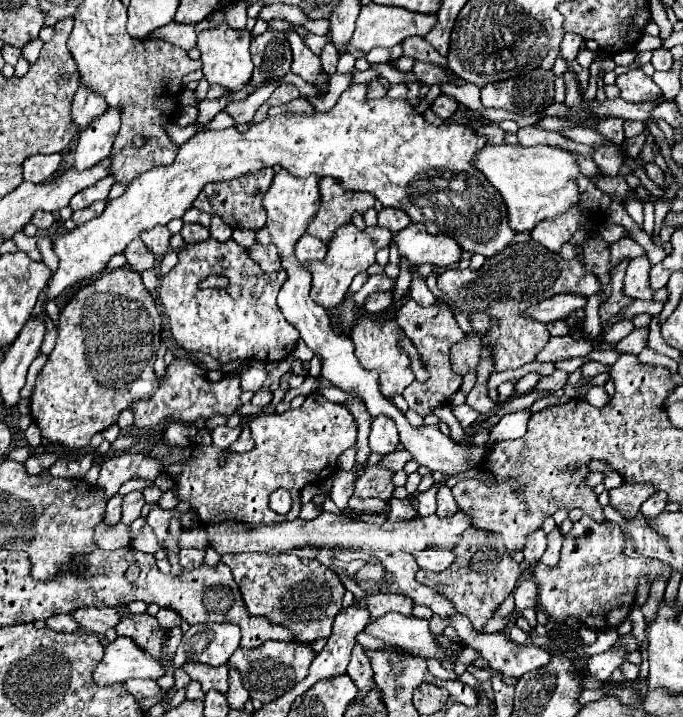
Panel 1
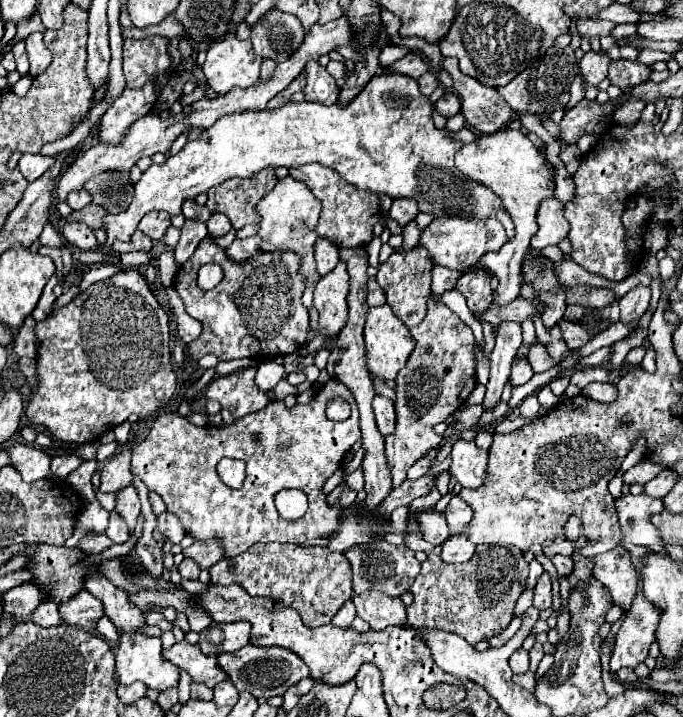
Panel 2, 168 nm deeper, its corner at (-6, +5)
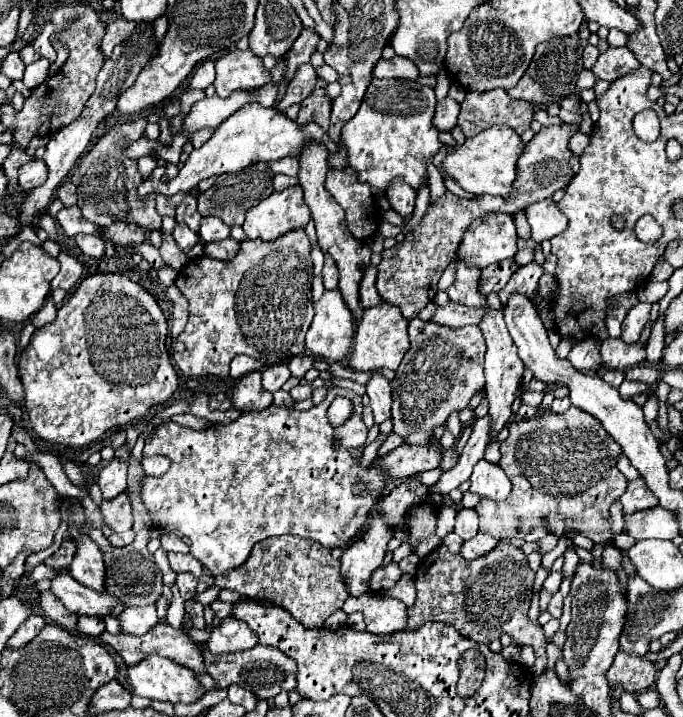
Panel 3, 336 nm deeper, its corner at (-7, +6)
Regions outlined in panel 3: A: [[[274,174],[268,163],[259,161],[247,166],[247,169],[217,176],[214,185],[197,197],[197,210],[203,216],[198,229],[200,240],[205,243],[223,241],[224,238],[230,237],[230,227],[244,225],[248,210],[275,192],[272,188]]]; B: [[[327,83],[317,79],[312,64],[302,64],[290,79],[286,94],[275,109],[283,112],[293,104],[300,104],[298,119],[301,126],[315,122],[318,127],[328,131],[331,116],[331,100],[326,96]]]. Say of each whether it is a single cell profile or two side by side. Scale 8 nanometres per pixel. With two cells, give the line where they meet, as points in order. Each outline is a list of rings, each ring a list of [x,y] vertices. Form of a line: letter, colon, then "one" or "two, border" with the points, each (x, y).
A: two, border (203, 217), (206, 215), (217, 217), (229, 227)
B: two, border (317, 79), (311, 93), (299, 103)

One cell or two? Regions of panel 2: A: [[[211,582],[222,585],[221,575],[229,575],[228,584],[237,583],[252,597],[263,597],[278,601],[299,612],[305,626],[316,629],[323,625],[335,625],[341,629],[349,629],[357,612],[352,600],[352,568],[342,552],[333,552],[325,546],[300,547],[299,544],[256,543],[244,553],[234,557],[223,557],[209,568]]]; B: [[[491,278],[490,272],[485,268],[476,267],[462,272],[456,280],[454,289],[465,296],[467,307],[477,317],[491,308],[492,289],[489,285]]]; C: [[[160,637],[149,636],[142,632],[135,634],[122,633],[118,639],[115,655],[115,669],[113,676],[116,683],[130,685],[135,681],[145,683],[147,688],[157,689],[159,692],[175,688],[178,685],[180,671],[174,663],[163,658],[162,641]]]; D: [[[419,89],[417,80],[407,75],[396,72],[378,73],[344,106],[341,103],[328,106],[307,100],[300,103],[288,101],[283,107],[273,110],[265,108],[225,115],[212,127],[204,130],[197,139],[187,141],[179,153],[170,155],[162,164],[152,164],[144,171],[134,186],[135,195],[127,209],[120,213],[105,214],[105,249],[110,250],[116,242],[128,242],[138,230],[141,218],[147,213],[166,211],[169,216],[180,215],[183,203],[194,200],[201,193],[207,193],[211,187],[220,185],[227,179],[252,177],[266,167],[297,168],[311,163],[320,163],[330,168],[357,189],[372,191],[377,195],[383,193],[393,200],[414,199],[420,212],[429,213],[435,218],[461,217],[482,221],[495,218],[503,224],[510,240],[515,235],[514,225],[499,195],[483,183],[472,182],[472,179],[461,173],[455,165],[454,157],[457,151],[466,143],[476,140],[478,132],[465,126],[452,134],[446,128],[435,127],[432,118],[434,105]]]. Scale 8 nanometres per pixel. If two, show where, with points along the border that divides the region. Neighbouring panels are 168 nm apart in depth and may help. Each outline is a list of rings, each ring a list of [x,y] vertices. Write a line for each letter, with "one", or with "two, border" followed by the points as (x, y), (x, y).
A: two, border (351, 599), (349, 598), (336, 611), (330, 621), (331, 623)
B: one
C: one
D: one

